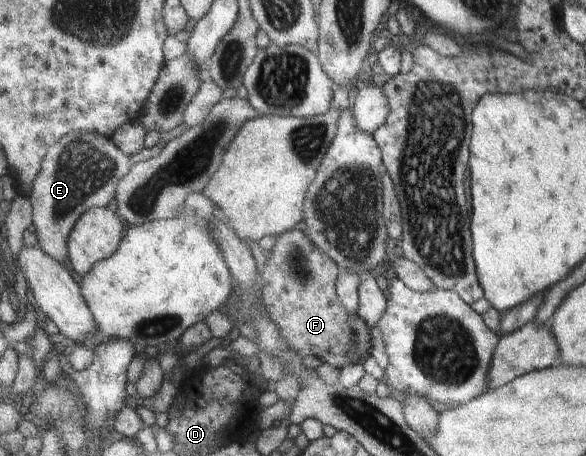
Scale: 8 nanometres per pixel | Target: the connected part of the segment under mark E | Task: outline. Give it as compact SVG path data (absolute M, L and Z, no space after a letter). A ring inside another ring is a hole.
M73 132L49 147L43 170L30 194L37 246L65 266L65 260L70 260L69 236L81 216L93 208L107 207L121 180L137 164L133 155L125 154L111 138L95 132Z

